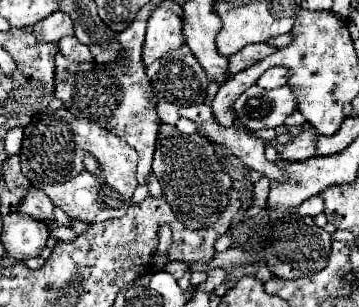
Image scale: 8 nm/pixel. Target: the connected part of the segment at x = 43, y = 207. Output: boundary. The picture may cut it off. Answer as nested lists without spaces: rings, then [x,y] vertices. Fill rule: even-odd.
[[[29,188],[25,200],[19,204],[17,212],[23,212],[23,214],[29,214],[37,220],[47,220],[51,222],[53,220],[53,202],[37,188]]]

